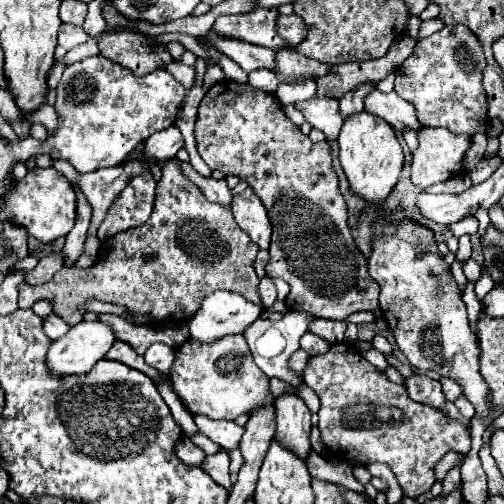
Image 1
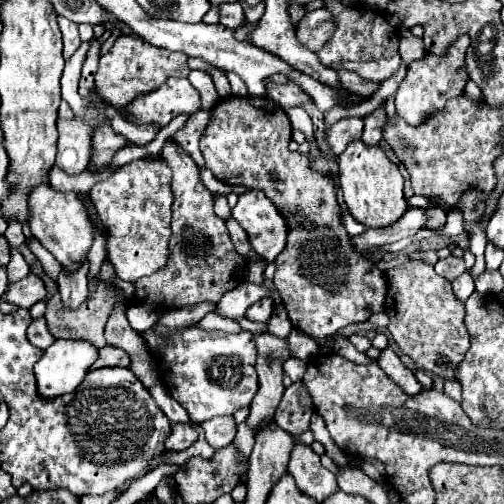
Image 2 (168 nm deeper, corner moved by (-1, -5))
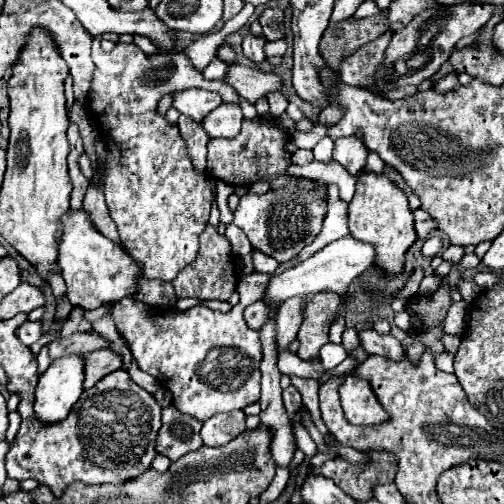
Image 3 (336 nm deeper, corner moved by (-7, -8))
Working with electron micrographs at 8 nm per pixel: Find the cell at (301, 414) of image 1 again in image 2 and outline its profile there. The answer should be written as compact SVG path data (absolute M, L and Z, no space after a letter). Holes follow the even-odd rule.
M294 437L288 473L296 479L298 489L314 497L318 503L322 503L322 497L328 497L330 493L334 493L334 489L338 489L336 477L322 467L320 455L316 455L310 445L300 443L298 437Z

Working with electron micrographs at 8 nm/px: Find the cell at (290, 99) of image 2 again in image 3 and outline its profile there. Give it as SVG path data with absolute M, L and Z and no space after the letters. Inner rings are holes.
M230 64L226 78L226 84L230 84L238 96L254 104L258 98L266 96L268 92L280 92L282 80L276 74L266 74L250 66L240 66L240 64Z

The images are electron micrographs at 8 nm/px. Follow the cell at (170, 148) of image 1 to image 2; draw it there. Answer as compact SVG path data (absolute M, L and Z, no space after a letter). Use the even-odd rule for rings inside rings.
M198 111L198 113L190 115L188 123L186 123L178 133L172 135L172 141L174 141L180 149L184 149L200 167L204 167L202 153L200 153L200 149L198 149L198 139L200 139L200 135L202 135L202 129L206 127L206 121L200 119L200 117L210 117L210 111Z

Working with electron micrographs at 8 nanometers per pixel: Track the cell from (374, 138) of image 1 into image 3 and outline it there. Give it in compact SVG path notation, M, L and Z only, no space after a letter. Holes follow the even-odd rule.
M360 172L356 176L356 194L350 202L348 210L348 228L352 238L372 244L376 248L376 258L374 264L386 274L386 278L394 278L402 274L404 264L406 264L406 252L410 246L416 242L416 232L414 232L414 220L412 220L412 210L408 208L406 194L398 190L384 174L368 174Z

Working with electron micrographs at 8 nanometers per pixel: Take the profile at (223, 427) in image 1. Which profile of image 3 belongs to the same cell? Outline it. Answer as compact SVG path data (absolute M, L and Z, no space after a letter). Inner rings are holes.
M234 410L234 412L216 414L210 420L206 420L200 434L202 434L202 440L206 446L222 446L222 444L234 440L244 430L246 430L244 412Z

